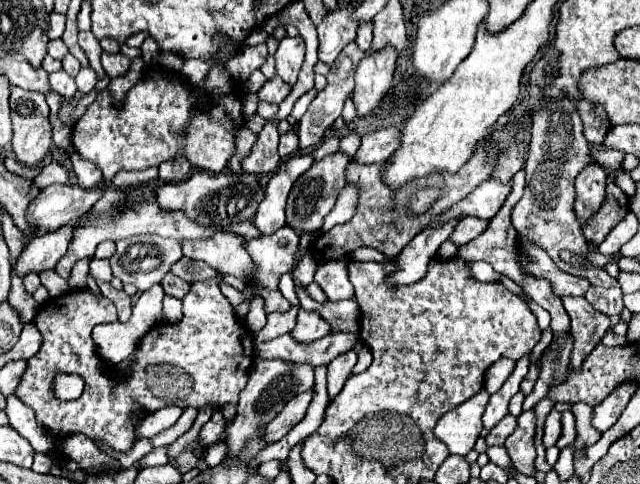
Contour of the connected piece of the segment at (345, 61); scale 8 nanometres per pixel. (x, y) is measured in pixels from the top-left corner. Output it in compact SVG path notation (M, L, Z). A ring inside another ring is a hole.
M352 41L352 43L348 43L342 49L340 57L336 57L336 61L330 67L330 73L326 75L326 79L328 79L326 87L316 95L316 99L310 103L308 111L300 119L300 131L298 131L300 133L300 149L310 149L310 147L318 145L320 139L322 139L322 135L324 135L324 131L340 117L344 101L350 97L350 93L354 89L354 71L356 71L356 67L358 67L358 63L360 63L360 59L364 55L366 53L356 45L356 41Z

